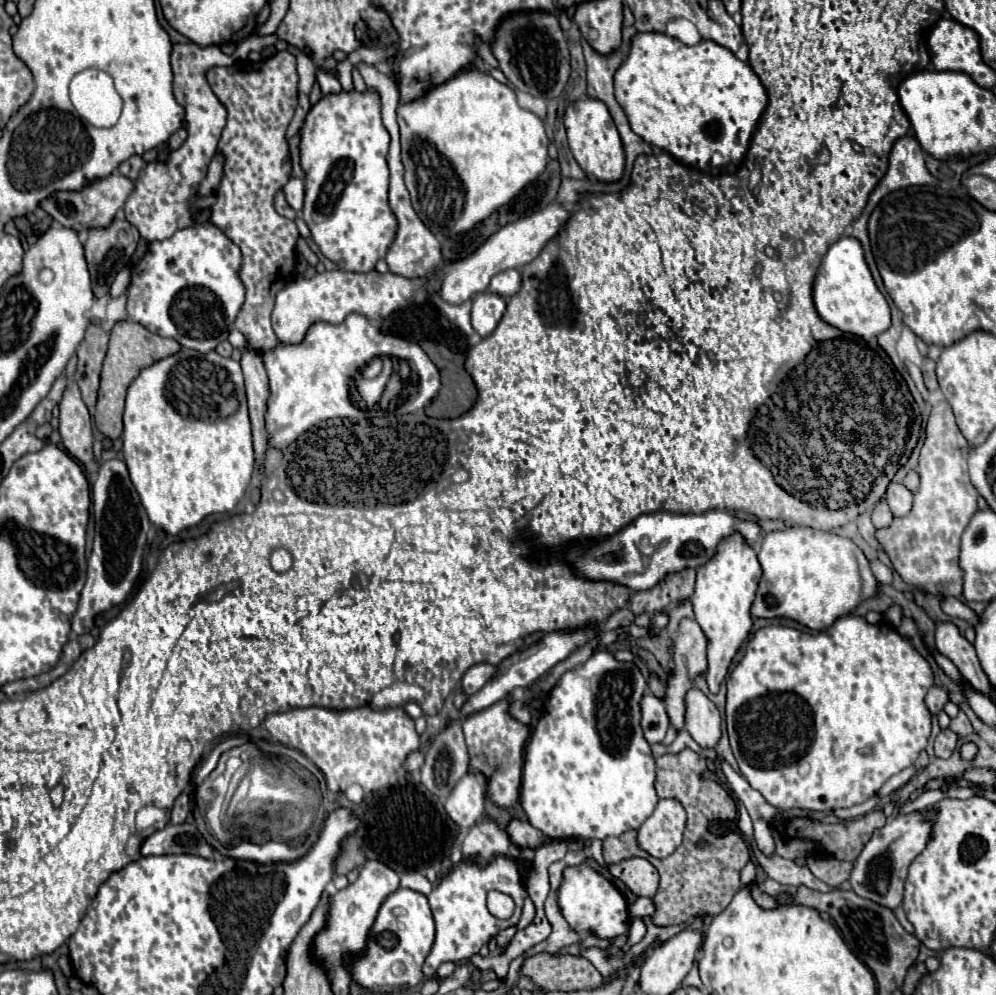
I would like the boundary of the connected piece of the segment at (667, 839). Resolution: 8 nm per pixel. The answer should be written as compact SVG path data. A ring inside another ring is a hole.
M659 800L653 814L637 830L637 844L655 858L667 858L679 848L685 824L687 812L679 800Z

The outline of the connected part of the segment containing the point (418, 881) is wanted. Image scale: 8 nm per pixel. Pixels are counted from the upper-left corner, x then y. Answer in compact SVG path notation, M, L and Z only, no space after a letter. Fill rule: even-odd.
M413 872L413 874L403 874L401 876L401 886L403 888L409 888L409 890L415 890L415 892L421 892L421 894L429 894L431 892L431 882L423 876L423 874L419 874L419 872Z

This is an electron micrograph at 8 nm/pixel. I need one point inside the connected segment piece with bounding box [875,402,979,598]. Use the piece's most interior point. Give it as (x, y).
(923, 546)

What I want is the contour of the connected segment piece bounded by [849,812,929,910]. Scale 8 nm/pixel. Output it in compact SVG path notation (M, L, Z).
M913 812L913 814L901 814L897 818L887 820L883 828L873 832L873 836L863 846L861 854L855 860L855 866L849 878L853 890L859 896L873 900L889 910L895 910L897 906L901 906L903 884L905 884L909 862L913 862L913 858L925 848L927 840L929 840L929 824L925 816Z

